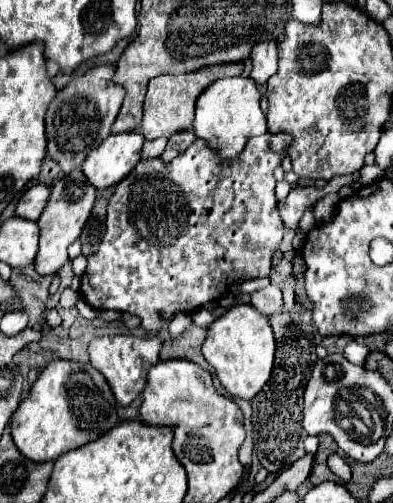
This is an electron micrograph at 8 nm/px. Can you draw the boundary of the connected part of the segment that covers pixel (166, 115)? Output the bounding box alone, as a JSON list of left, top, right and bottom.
[142,62,242,140]

